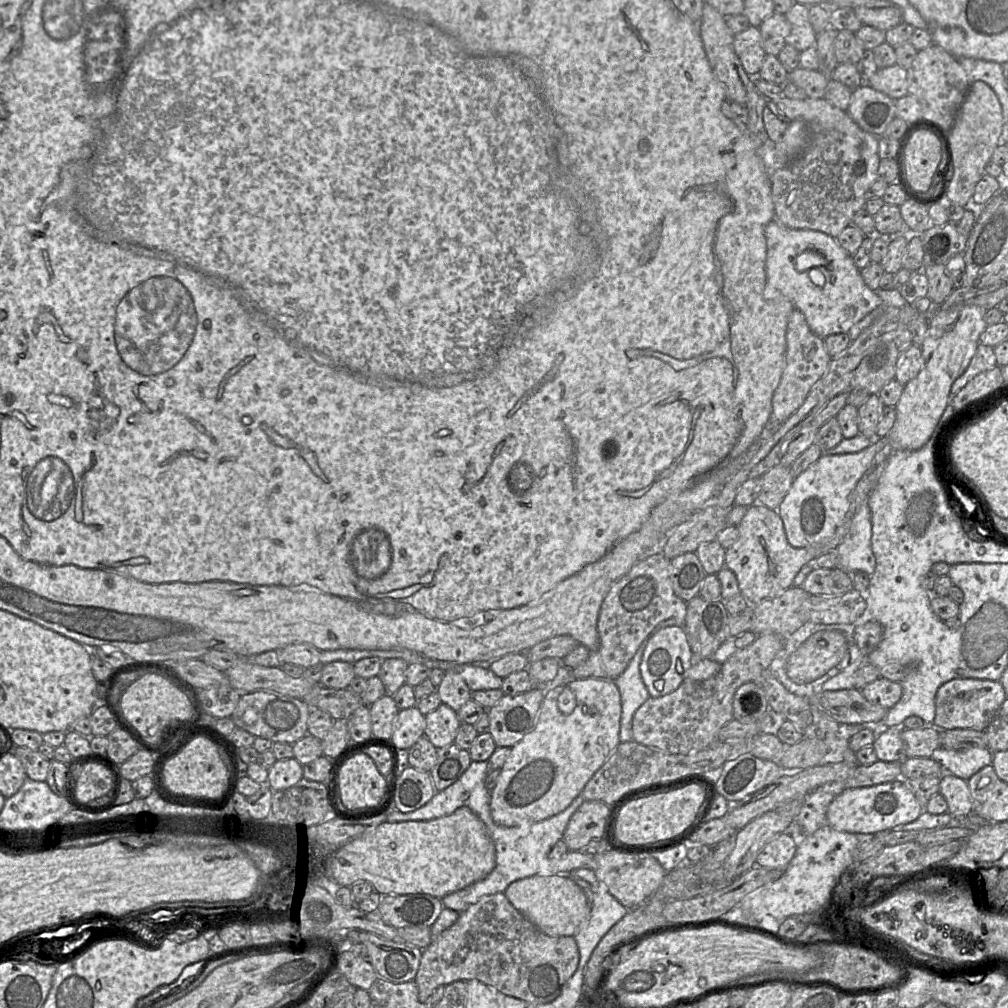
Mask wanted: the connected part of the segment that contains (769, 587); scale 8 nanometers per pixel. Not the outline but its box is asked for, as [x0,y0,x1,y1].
[725,503,851,605]

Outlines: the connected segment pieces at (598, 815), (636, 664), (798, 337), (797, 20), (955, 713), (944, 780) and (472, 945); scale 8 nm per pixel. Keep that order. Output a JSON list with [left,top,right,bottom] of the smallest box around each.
[[563,801,608,851],[614,640,650,742],[770,308,831,424],[784,2,818,52],[931,679,1006,731],[939,772,972,818],[414,893,579,1004]]

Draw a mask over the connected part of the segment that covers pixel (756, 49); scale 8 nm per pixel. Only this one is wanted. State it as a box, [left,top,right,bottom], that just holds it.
[734,25,767,77]

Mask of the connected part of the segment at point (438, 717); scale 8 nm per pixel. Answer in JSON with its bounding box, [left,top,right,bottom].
[424,703,460,748]

